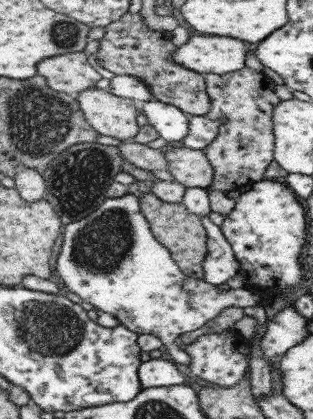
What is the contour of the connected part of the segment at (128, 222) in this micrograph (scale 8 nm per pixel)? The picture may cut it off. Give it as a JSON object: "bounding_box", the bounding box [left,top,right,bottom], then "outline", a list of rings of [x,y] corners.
{"bounding_box":[55,193,266,366],"outline":[[[130,193],[106,198],[96,211],[67,225],[55,271],[88,307],[110,313],[121,326],[137,335],[157,337],[171,360],[185,366],[189,357],[174,344],[176,337],[198,329],[225,307],[266,303],[244,287],[216,290],[216,285],[182,273],[167,249],[154,239],[139,210],[139,199]]]}

